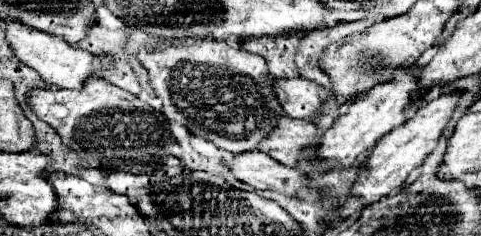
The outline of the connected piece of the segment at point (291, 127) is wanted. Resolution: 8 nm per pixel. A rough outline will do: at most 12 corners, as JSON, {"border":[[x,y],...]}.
{"border":[[280,117],[258,149],[286,167],[314,139],[310,119]]}

